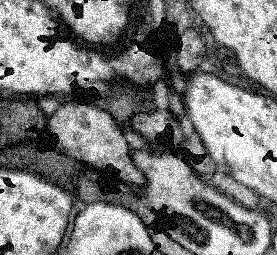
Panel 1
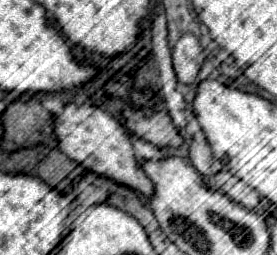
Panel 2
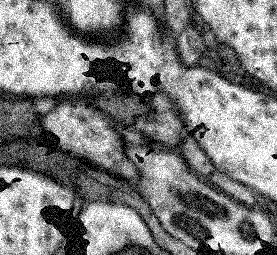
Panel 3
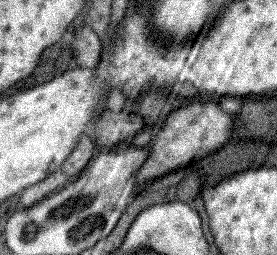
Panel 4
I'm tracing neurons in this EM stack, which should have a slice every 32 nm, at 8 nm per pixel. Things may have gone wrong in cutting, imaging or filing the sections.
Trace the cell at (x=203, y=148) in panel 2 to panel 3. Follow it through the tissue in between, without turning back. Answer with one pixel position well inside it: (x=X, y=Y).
(x=202, y=166)

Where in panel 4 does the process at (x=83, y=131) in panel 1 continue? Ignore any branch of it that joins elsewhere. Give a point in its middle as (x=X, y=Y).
(x=189, y=134)

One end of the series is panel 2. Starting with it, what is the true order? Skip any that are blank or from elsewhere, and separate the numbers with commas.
2, 1, 4, 3

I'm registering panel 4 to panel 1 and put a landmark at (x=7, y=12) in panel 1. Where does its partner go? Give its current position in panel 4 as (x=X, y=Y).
(x=269, y=12)

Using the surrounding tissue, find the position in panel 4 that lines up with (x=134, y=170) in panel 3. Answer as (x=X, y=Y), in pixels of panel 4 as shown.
(x=142, y=170)

